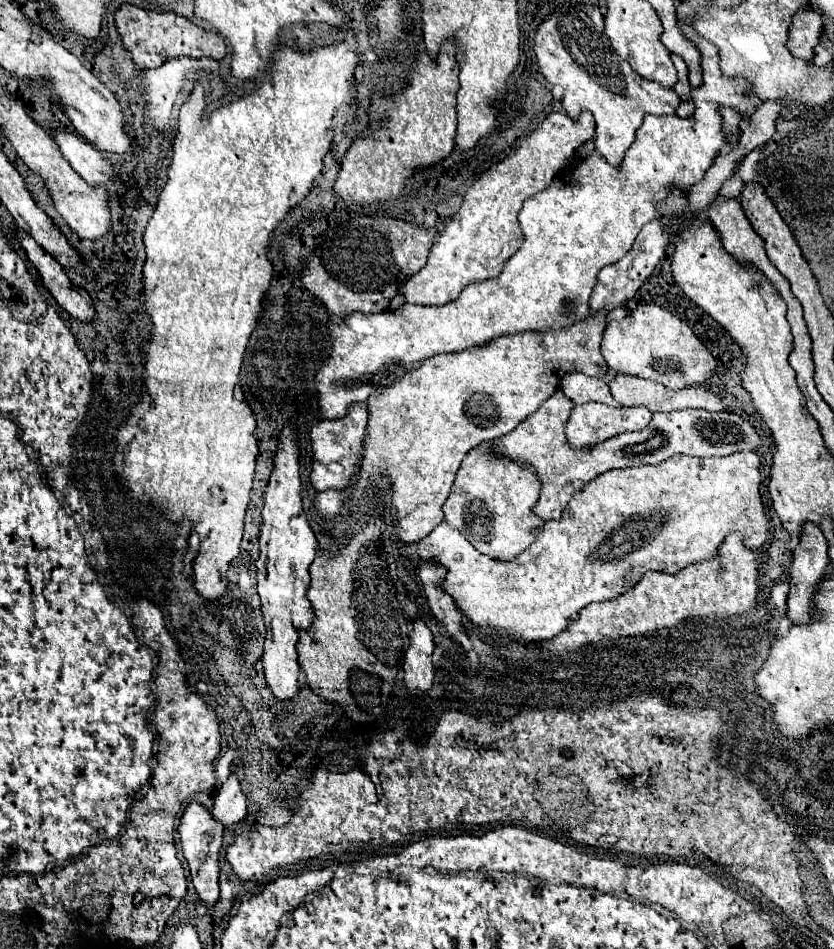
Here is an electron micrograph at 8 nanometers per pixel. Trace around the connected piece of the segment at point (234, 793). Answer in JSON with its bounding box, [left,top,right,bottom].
[211,773,247,829]

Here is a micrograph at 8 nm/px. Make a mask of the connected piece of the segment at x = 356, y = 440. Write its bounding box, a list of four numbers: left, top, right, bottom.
[311,403,369,491]

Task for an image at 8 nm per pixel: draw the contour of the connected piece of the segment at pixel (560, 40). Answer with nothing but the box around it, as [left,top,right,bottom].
[533,5,681,167]

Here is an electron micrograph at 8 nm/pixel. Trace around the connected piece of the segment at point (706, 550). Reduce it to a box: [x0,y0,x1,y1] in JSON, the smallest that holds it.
[399,451,769,643]

